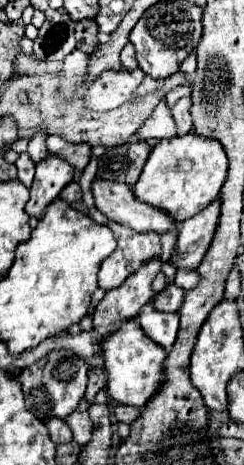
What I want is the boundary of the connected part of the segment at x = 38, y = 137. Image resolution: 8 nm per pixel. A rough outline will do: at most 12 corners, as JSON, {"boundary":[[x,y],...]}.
{"boundary":[[37,131],[31,137],[27,153],[37,163],[47,151],[47,131]]}

